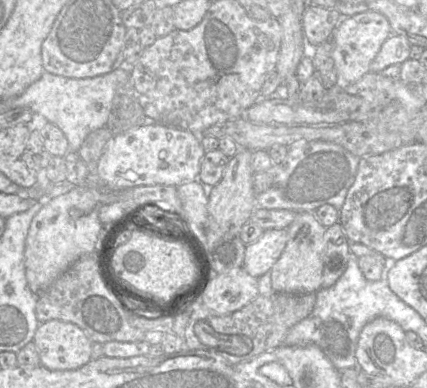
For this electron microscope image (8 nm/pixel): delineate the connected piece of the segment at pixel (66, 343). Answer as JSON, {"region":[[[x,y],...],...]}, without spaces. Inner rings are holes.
{"region":[[[49,320],[40,323],[33,342],[40,364],[49,370],[74,370],[91,361],[93,342],[71,322]]]}

